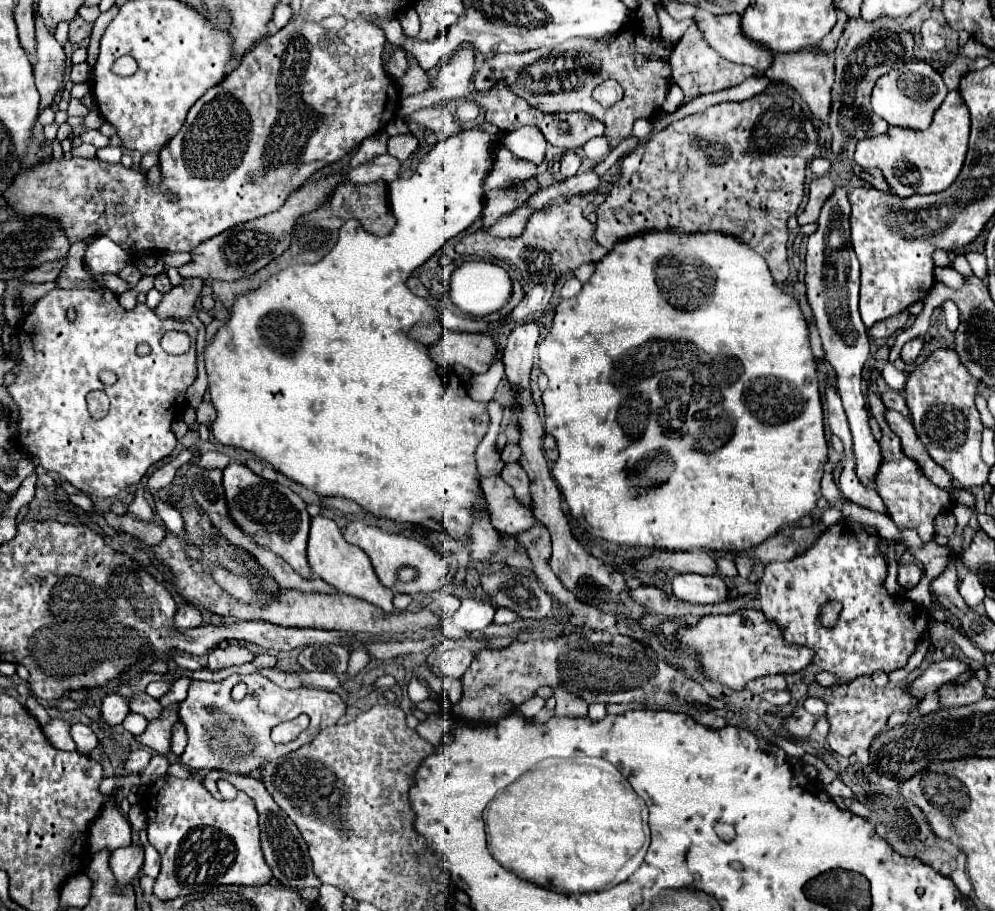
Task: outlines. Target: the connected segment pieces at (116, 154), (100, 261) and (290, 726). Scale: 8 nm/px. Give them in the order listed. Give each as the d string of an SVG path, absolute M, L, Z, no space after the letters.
M105 146L97 150L97 158L101 162L109 162L109 164L119 164L121 162L121 148L113 148L113 146Z
M97 236L89 242L85 266L97 274L113 272L117 274L123 266L131 264L131 256L127 250L123 250L119 244L115 244L107 236Z
M305 714L291 721L283 722L272 729L271 739L277 744L287 744L295 739L299 732L303 732L309 726L309 722L309 717Z

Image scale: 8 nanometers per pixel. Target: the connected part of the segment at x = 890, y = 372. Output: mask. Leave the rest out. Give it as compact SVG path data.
M885 364L885 368L883 368L881 376L885 378L885 382L887 382L893 390L899 390L899 392L903 392L903 390L905 390L907 376L905 376L905 372L899 372L893 364Z

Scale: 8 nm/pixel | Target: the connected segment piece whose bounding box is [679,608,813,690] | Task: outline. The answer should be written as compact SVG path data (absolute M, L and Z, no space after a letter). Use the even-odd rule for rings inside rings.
M745 608L729 616L705 616L701 618L699 626L679 630L679 640L695 648L701 654L699 662L709 678L719 680L721 684L733 690L741 690L749 680L757 676L793 674L813 662L813 650L805 646L787 644L785 638L781 638L781 626L737 626L737 624L733 626L737 618L739 620L741 618L765 618L765 614L757 608ZM711 618L713 618L713 626L721 626L719 632L713 630L711 634Z

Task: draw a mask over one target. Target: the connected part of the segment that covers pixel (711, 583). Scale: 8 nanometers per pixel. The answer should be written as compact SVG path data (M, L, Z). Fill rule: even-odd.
M677 574L671 580L671 590L675 598L693 604L715 604L727 600L727 586L717 574Z

